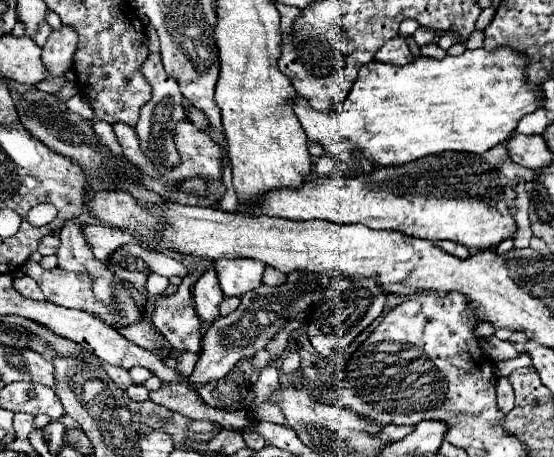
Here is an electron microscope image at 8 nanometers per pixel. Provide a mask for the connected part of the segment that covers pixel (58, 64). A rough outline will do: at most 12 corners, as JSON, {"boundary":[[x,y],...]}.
{"boundary":[[62,24],[42,48],[48,76],[72,66],[78,34]]}

